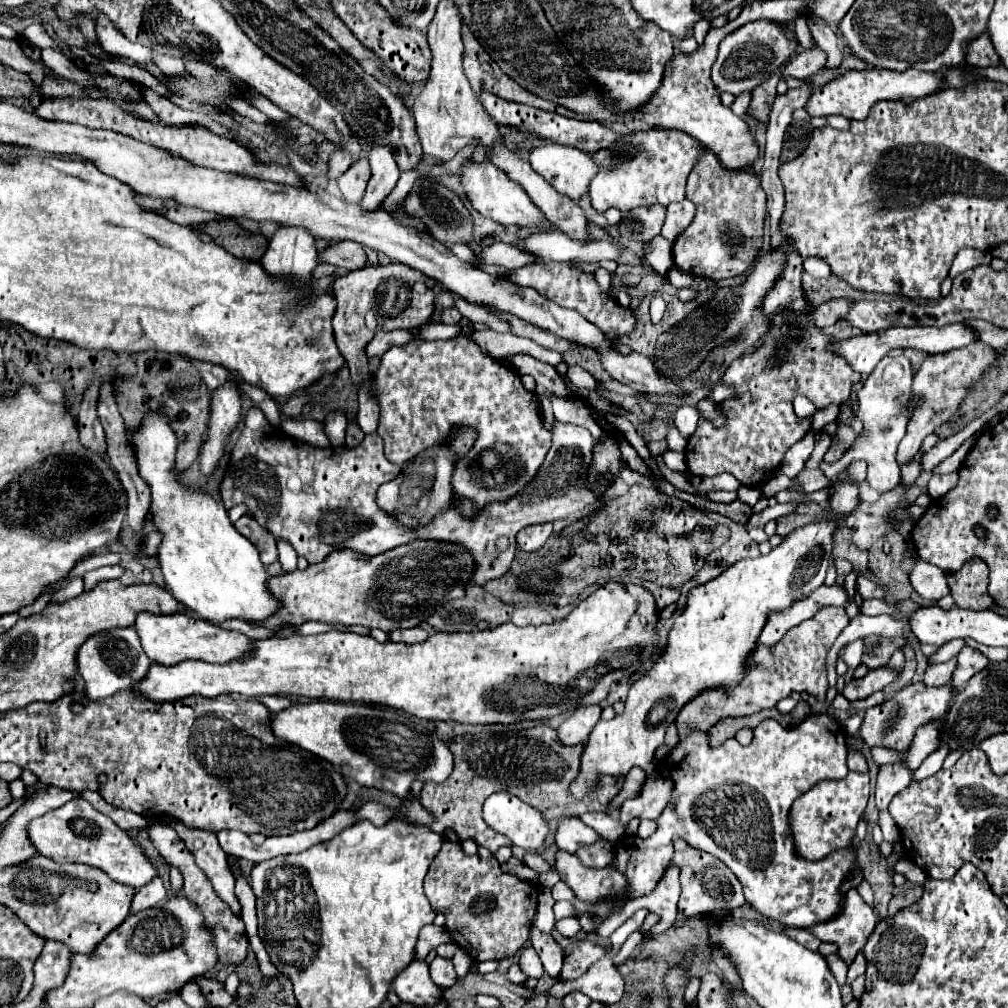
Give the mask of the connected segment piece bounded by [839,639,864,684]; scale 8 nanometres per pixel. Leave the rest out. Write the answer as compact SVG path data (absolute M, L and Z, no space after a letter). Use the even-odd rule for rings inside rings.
M857 639L856 641L849 643L842 647L839 651L839 658L841 658L848 666L848 670L845 673L846 684L853 679L853 672L858 665L862 663L861 657L864 651L864 640Z

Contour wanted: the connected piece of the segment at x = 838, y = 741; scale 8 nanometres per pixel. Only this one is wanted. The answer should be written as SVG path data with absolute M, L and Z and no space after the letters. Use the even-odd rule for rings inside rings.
M811 713L805 721L797 727L785 729L775 719L765 719L755 727L755 737L751 745L743 747L737 739L727 739L719 747L709 745L707 731L691 731L683 741L679 741L673 751L659 763L661 777L673 781L673 795L665 807L665 813L657 817L657 831L647 837L623 837L615 843L615 857L611 867L621 871L627 879L627 887L619 897L603 899L597 903L585 903L577 899L571 887L563 881L553 885L553 899L555 901L569 901L581 913L595 913L601 919L611 915L617 907L621 907L629 899L637 899L641 895L651 893L663 877L663 867L669 867L673 857L673 839L681 837L691 847L711 853L713 857L721 859L741 881L747 903L763 913L765 917L777 921L785 927L809 929L815 923L823 923L833 919L841 911L843 897L839 895L839 885L845 875L853 869L855 855L853 851L835 851L829 857L811 863L799 859L793 845L793 835L789 827L789 807L793 801L809 791L815 783L823 779L843 779L847 775L847 741L845 741L845 727L835 721L827 713Z

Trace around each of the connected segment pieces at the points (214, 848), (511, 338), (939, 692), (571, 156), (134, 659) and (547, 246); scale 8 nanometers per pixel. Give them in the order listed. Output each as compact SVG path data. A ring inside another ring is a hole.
M171 821L171 825L177 831L177 835L181 835L187 849L193 853L195 863L205 871L205 875L213 883L217 895L231 907L235 915L241 915L241 905L235 895L235 875L229 869L227 855L225 851L221 851L217 837L211 835L209 831L189 829L179 821Z
M473 329L469 335L473 337L475 343L479 343L483 353L489 353L495 359L503 360L503 357L507 357L507 355L529 353L531 357L535 357L539 361L545 361L549 365L557 365L557 363L563 361L559 353L541 349L537 343L533 343L529 339L523 339L523 337L517 337L513 333L497 333L493 329L487 329L487 331L475 331Z
M923 681L911 683L911 685L903 687L901 691L897 691L885 703L865 711L865 719L863 719L859 737L869 747L889 747L889 749L895 749L899 755L905 755L905 751L909 751L909 743L913 743L913 735L915 735L917 727L945 717L945 713L949 709L949 701L953 699L953 693L955 693L955 689L951 683L941 685L941 687L927 687Z
M541 145L529 153L529 163L547 183L559 193L579 201L591 179L597 175L597 165L589 153L565 145Z
M119 627L113 631L103 631L85 639L85 643L77 649L75 655L77 671L85 681L85 695L89 699L103 699L121 689L129 689L133 681L139 681L149 671L149 657L141 649L139 637L133 627Z
M541 231L525 237L527 251L543 261L603 261L617 259L619 247L611 241L591 241L577 243L563 235L561 231Z

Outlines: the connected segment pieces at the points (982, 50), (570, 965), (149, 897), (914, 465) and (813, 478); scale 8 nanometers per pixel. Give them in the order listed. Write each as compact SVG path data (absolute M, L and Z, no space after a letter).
M981 33L977 39L973 39L967 45L965 61L973 67L993 67L993 65L999 63L999 57L997 57L993 43L991 43L987 33Z
M581 941L577 943L577 947L573 949L571 955L565 957L565 963L563 963L563 971L559 975L561 981L571 981L571 979L577 979L581 977L583 973L587 973L587 969L599 961L603 955L607 955L607 951L591 941Z
M155 877L151 879L145 887L139 887L135 897L133 897L133 905L131 909L137 913L137 911L143 911L143 909L149 909L153 905L157 905L161 899L167 897L167 889L161 881L161 877Z
M919 453L913 461L909 461L907 465L901 467L901 485L909 487L909 485L915 483L915 479L917 479L919 473L921 473L921 463L919 463L919 459L921 459L921 453Z
M803 469L793 483L795 485L801 485L805 489L805 493L813 493L813 491L819 491L819 489L827 487L829 485L829 479L819 469L813 469L813 471Z

